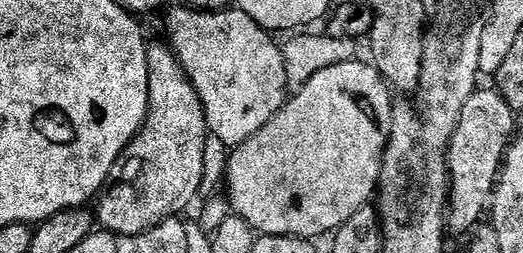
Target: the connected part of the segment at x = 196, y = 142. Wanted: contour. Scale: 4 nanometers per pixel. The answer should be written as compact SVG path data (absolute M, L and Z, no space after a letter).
M167 44L148 45L148 78L150 99L146 119L136 138L116 160L116 166L108 176L106 188L99 194L100 206L94 209L95 224L103 232L115 234L117 237L142 235L158 227L169 217L183 214L183 209L195 199L196 192L204 181L204 144L210 141L208 125L204 122L204 109L194 87L188 82L184 68Z

